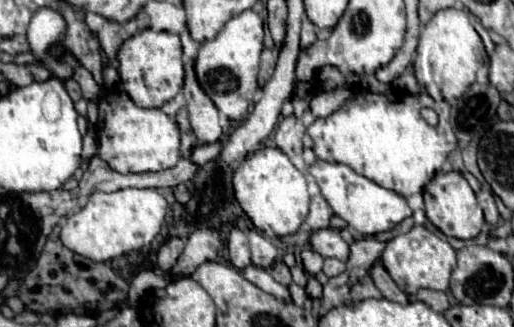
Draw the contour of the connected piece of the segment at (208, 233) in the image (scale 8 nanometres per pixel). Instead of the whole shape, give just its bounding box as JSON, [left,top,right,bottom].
[171,228,223,276]

